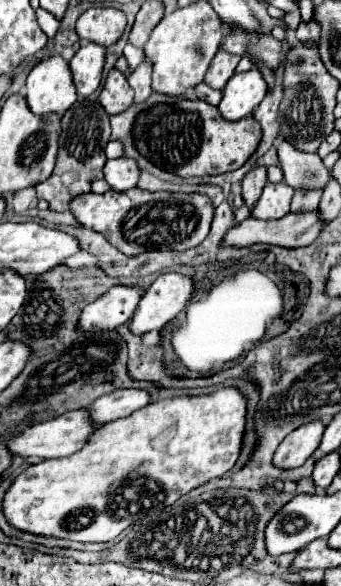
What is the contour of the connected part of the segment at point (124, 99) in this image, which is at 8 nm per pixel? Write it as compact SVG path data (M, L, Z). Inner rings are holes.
M112 69L104 81L104 87L100 91L100 103L108 113L120 113L128 109L128 105L134 101L134 91L126 81L126 75L118 69Z

